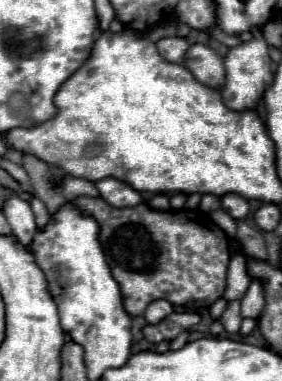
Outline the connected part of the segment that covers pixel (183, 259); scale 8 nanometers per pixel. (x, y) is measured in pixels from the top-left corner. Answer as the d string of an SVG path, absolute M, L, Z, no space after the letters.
M79 197L75 199L75 205L87 213L93 215L101 225L101 245L107 257L107 263L113 271L113 277L121 285L123 303L129 315L137 317L143 315L149 303L155 299L165 299L171 305L183 305L191 309L203 309L211 307L225 291L227 281L227 265L229 265L229 237L211 221L211 217L199 209L181 209L181 211L155 211L147 205L117 209L111 207L101 197Z

